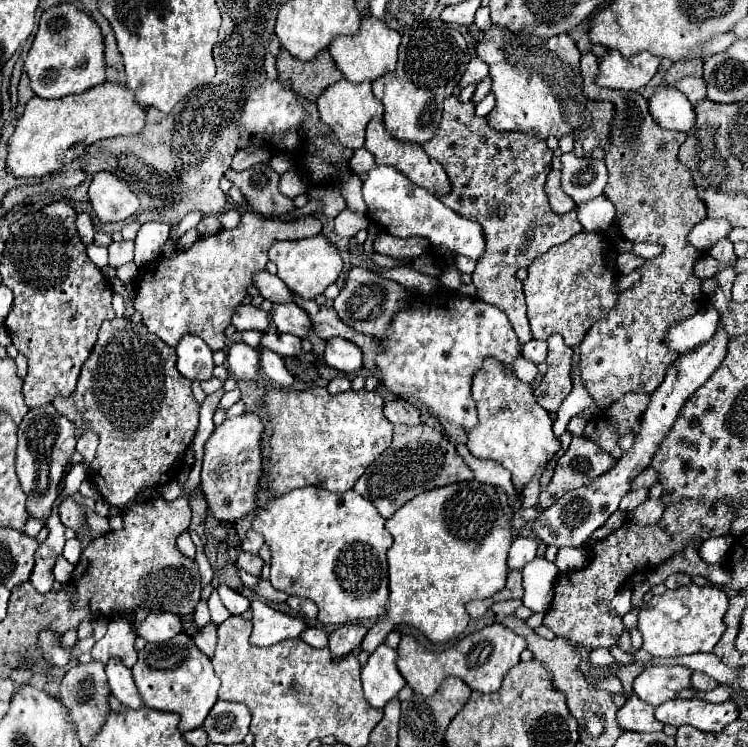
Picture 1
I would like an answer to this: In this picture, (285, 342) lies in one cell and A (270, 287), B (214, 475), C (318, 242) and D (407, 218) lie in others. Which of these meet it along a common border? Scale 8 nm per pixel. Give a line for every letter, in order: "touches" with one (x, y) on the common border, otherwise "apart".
A: apart
B: apart
C: apart
D: apart

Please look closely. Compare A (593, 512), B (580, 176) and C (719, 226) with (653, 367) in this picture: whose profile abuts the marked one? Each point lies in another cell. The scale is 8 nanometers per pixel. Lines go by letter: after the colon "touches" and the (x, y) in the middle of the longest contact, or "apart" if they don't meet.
A: touches (664, 375)
B: touches (607, 175)
C: touches (691, 241)

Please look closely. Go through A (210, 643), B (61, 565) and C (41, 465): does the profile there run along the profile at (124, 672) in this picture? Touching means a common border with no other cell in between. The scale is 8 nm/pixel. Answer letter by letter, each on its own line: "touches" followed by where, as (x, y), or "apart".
A: apart
B: apart
C: apart

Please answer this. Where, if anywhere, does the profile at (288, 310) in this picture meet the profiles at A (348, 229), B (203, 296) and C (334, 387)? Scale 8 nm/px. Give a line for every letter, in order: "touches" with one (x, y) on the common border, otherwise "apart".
A: apart
B: apart
C: apart

